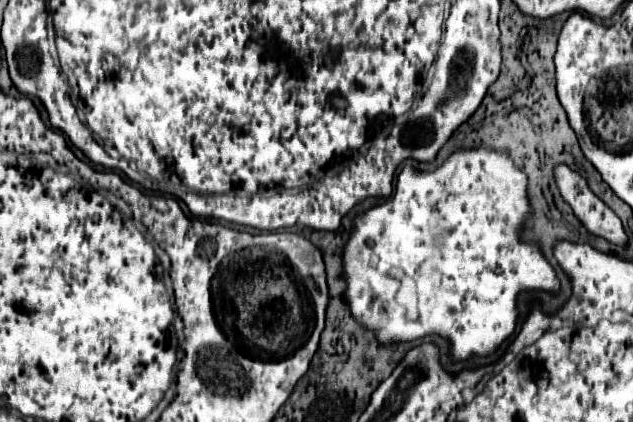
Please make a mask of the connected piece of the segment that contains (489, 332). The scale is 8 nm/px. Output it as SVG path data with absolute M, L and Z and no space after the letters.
M479 143L469 149L459 149L451 153L441 167L435 171L421 171L411 165L403 167L403 171L397 177L395 185L395 195L391 195L385 203L375 205L363 213L359 213L353 221L353 229L349 233L349 239L343 247L343 273L347 281L345 289L345 301L349 305L349 311L353 319L363 325L365 331L371 331L377 339L377 343L383 345L393 345L393 343L411 343L415 339L423 337L441 337L449 343L449 357L453 363L457 361L467 361L471 357L487 357L499 349L499 345L513 335L517 319L519 319L519 309L517 309L517 299L521 293L529 291L545 291L551 295L561 293L561 283L559 277L555 275L555 269L549 265L545 259L541 247L537 241L527 241L523 237L527 219L533 215L533 207L529 203L529 193L527 193L527 175L515 167L513 159L509 157L509 151L493 151L485 143Z

